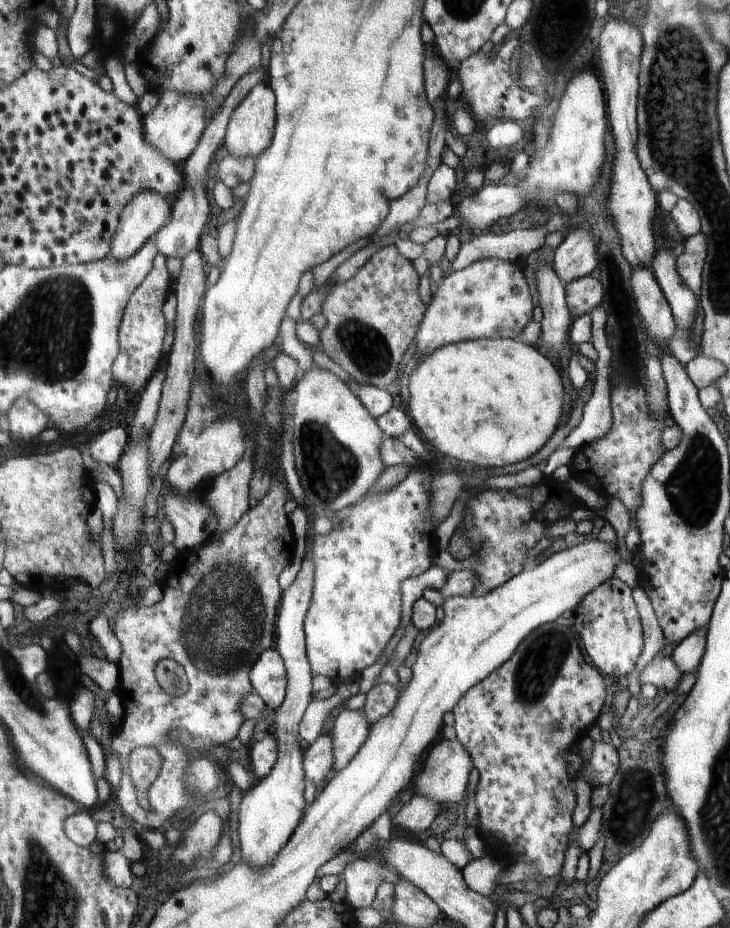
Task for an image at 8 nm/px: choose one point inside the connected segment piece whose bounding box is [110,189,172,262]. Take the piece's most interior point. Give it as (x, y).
(148, 213)

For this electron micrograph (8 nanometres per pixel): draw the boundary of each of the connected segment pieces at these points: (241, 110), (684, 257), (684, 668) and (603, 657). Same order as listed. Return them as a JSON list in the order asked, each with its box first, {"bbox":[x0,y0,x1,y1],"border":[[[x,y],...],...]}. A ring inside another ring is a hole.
[{"bbox":[225,80,278,159],"border":[[[263,80],[260,84],[253,86],[248,96],[236,107],[236,112],[229,122],[226,137],[225,145],[229,154],[233,154],[236,158],[257,159],[271,145],[275,125],[278,124],[276,118],[278,110],[274,110],[274,93],[269,82]]]},{"bbox":[676,231,707,297],"border":[[[700,231],[684,241],[684,250],[676,259],[678,274],[697,297],[701,293],[702,271],[707,254],[706,238]]]},{"bbox":[671,630,707,674],"border":[[[696,630],[694,634],[687,637],[686,640],[680,642],[672,651],[671,659],[674,666],[678,666],[678,670],[682,674],[689,674],[697,671],[700,666],[702,656],[706,646],[707,630]]]},{"bbox":[572,576,644,683],"border":[[[615,576],[587,594],[576,606],[572,618],[572,628],[578,632],[581,645],[584,646],[592,666],[603,671],[606,676],[618,677],[625,683],[636,668],[644,642],[640,616],[636,603],[632,602],[632,590]]]}]

